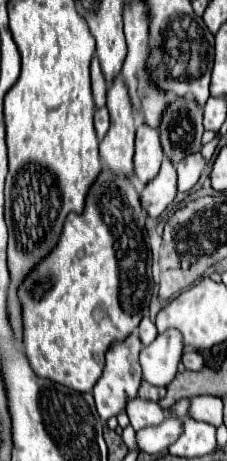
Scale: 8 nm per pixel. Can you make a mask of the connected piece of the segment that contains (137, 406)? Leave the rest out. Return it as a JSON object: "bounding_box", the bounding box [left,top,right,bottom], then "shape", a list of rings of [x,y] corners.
{"bounding_box":[127,396,165,430],"shape":[[[139,396],[129,400],[127,416],[135,430],[141,430],[141,428],[153,426],[153,424],[161,424],[165,420],[165,412],[159,408],[157,402],[145,402]]]}

